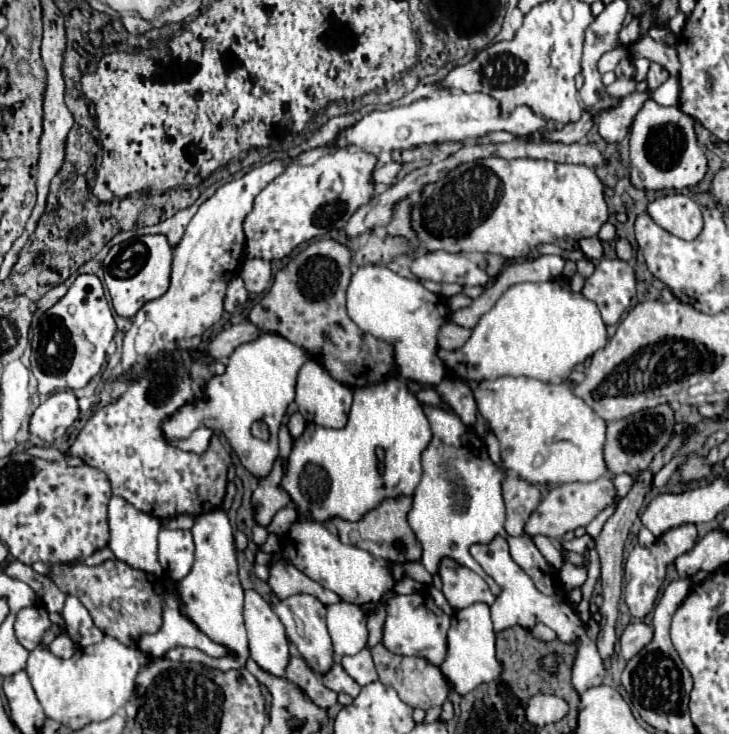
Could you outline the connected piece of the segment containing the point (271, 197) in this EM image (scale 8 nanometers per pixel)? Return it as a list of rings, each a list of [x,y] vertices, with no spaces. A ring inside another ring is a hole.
[[[346,148],[324,154],[316,160],[314,166],[308,168],[290,164],[256,196],[254,210],[244,220],[246,258],[282,260],[298,244],[322,236],[330,230],[342,230],[346,220],[372,198],[374,184],[370,176],[374,164],[374,154],[348,152]]]

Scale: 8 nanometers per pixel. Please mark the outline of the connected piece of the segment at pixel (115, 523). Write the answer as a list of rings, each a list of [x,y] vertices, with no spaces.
[[[112,496],[108,504],[108,524],[110,524],[108,548],[114,552],[118,560],[126,562],[136,570],[144,570],[154,576],[164,576],[164,570],[156,558],[156,536],[160,530],[160,520],[154,520],[154,516],[138,512],[132,504],[126,504],[126,500]]]

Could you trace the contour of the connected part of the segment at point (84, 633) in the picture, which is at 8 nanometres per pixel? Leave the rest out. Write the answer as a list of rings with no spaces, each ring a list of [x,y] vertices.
[[[68,596],[62,608],[62,616],[66,620],[66,634],[82,648],[96,644],[104,638],[104,634],[94,626],[88,610],[76,596]]]

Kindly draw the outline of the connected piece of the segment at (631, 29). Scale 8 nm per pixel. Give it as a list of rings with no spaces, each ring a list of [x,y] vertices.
[[[636,16],[627,26],[624,26],[620,31],[620,42],[622,46],[628,47],[634,43],[639,37],[640,17]]]

